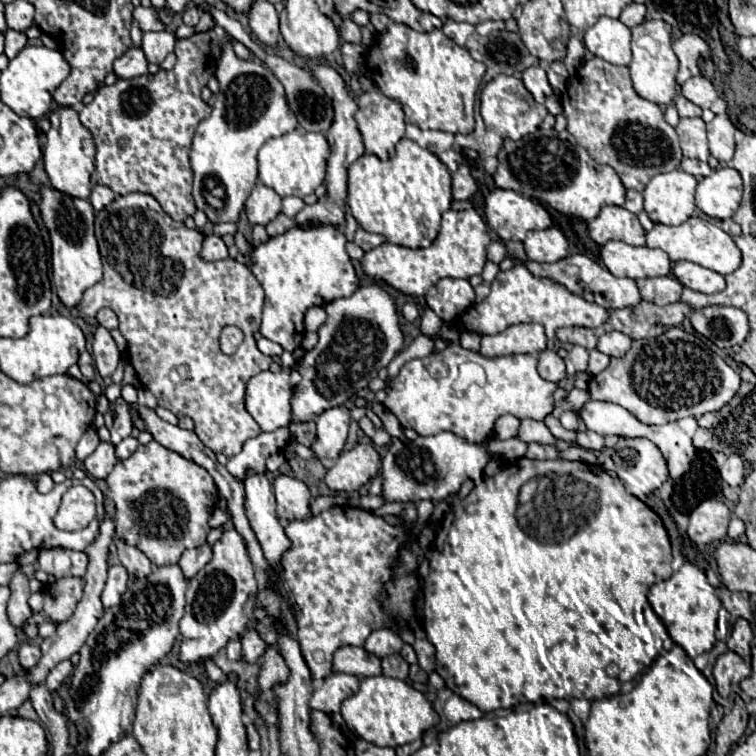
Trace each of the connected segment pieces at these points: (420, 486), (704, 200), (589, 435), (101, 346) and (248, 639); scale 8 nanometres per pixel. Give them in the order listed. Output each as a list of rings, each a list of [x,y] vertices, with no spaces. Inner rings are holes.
[[[437,433],[431,437],[409,439],[393,439],[381,465],[383,491],[381,497],[385,501],[443,501],[455,495],[465,479],[479,479],[489,461],[489,453],[483,445],[467,443],[453,433]]]
[[[723,167],[699,181],[695,203],[709,217],[729,219],[741,203],[741,193],[743,193],[743,179],[739,171]]]
[[[577,431],[577,445],[591,449],[591,451],[601,451],[603,449],[603,437],[597,435],[595,431]]]
[[[97,325],[95,335],[93,335],[93,359],[95,359],[97,373],[103,379],[109,377],[115,371],[119,357],[121,357],[121,353],[119,353],[111,333],[103,325]]]
[[[253,625],[241,635],[241,645],[243,645],[241,659],[247,663],[257,663],[265,651],[265,643],[263,643],[263,639],[259,639],[259,633],[255,631]]]

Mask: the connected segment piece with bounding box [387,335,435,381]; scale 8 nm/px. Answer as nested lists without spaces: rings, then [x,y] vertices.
[[[419,335],[407,349],[403,349],[403,351],[389,363],[389,367],[387,367],[387,381],[393,379],[407,361],[411,361],[411,359],[415,359],[415,357],[427,357],[427,355],[431,355],[431,353],[433,353],[433,343],[435,343],[435,339],[425,337],[425,335]]]

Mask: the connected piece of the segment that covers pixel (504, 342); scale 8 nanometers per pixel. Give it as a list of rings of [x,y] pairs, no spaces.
[[[539,323],[511,325],[497,335],[483,335],[479,353],[483,357],[501,357],[513,353],[537,355],[547,345],[545,331]]]

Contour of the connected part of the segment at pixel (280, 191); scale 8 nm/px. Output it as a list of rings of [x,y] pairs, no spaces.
[[[291,131],[283,137],[269,139],[259,155],[259,181],[271,187],[279,197],[305,197],[311,195],[325,179],[325,167],[329,159],[329,143],[323,133],[309,133],[309,131]]]

